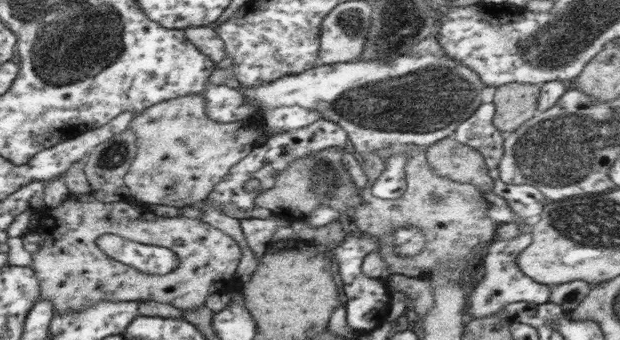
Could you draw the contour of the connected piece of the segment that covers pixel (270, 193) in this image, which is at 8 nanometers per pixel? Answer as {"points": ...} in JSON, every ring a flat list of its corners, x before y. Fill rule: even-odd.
{"points":[[350,145,329,147,294,160,282,172,275,173,273,186,260,192,260,195,253,199,253,204,255,207,264,207,274,216,283,219,297,217,303,219,321,205,333,207,339,213,343,213,348,207,360,205,361,197,358,190,340,162,341,153,350,150,352,150],[296,197,304,199,296,201]]}

